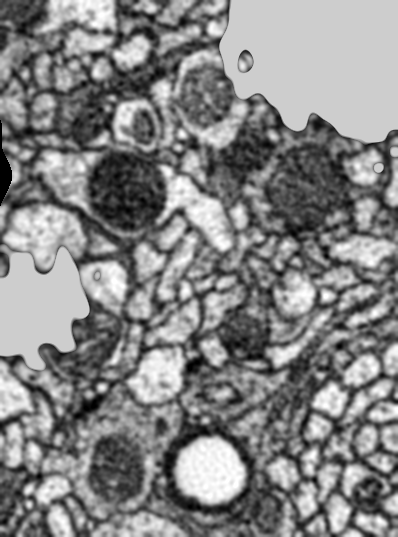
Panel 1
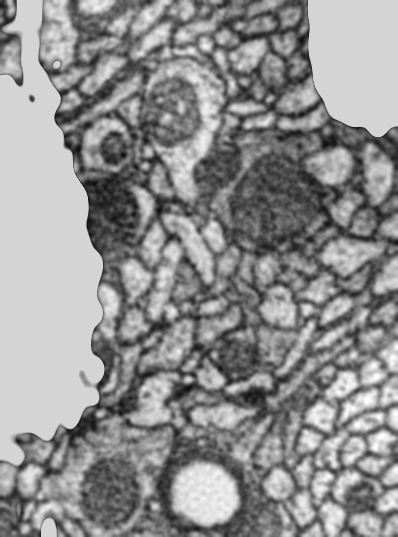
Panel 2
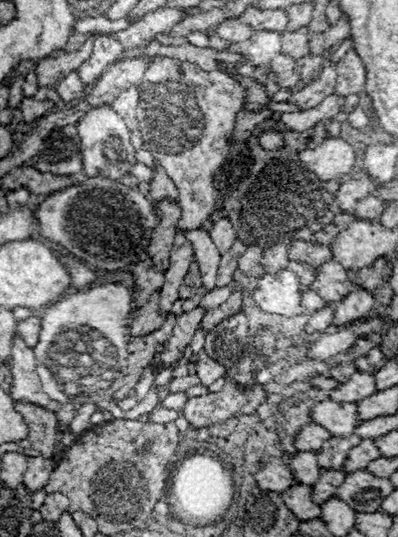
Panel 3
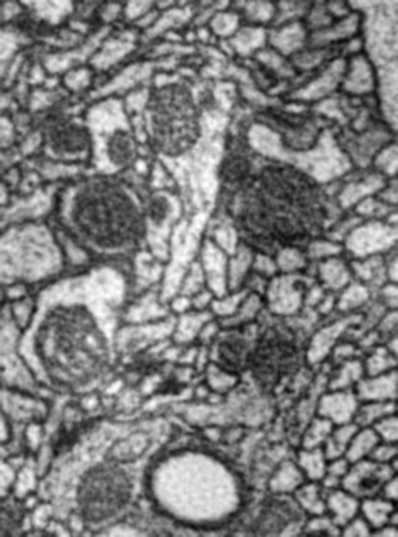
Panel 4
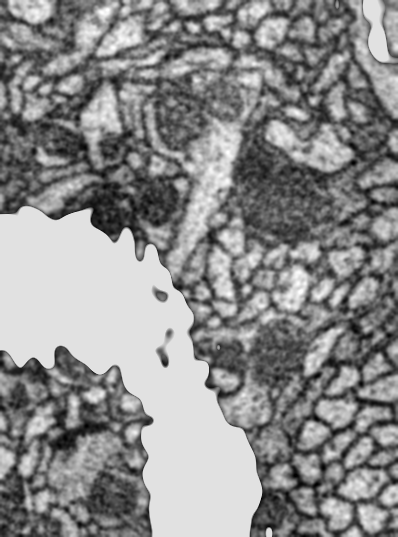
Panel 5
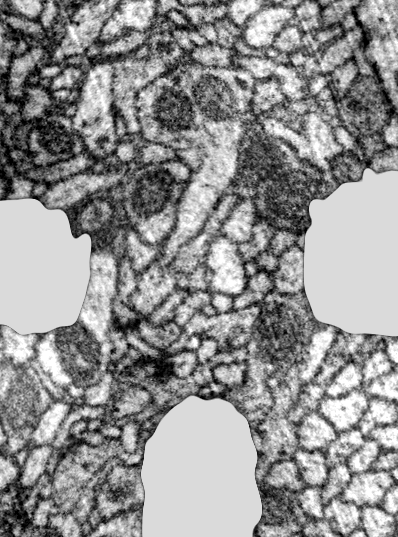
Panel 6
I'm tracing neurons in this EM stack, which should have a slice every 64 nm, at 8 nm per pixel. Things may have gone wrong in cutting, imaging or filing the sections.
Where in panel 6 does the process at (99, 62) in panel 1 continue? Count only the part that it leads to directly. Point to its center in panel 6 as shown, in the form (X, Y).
(71, 77)

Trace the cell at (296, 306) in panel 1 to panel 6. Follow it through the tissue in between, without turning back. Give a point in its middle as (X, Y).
(292, 276)

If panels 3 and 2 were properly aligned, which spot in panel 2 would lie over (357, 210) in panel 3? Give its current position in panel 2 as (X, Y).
(357, 217)

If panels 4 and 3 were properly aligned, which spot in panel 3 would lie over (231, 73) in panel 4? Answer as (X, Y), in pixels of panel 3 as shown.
(247, 73)

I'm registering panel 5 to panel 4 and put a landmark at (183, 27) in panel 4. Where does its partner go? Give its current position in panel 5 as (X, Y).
(192, 22)

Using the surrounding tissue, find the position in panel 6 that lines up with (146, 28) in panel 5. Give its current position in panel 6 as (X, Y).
(143, 20)

